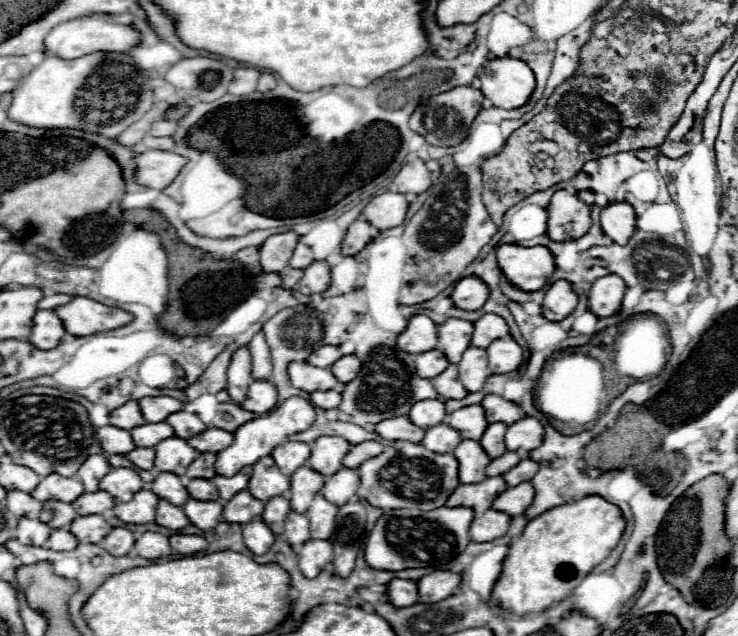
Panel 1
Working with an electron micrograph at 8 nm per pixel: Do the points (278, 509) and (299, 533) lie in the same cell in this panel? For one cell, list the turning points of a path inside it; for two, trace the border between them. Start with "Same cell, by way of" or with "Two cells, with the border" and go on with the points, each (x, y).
Two cells, with the border (282, 537), (284, 535), (284, 527), (285, 522), (287, 521), (287, 516), (289, 515), (289, 512), (292, 511)

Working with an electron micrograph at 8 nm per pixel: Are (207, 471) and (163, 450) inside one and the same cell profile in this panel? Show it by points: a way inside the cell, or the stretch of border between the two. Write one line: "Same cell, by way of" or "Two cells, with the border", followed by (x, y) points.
Two cells, with the border (184, 478), (184, 475), (187, 473), (187, 470), (189, 469), (189, 466), (193, 463), (193, 460), (195, 460), (195, 458), (199, 456), (200, 453)

